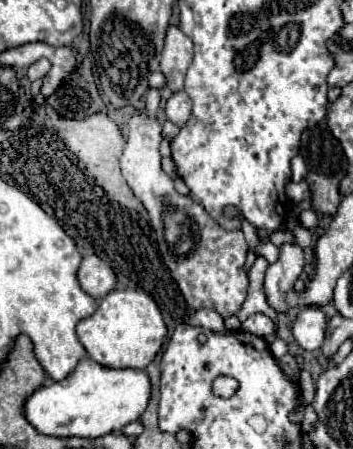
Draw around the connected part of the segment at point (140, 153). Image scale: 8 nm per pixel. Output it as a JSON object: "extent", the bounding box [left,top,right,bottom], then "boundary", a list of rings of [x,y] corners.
{"extent":[121,108,247,318],"boundary":[[[145,108],[137,110],[127,124],[127,146],[121,156],[121,172],[133,194],[149,212],[157,242],[163,244],[159,254],[171,276],[179,284],[185,300],[195,310],[213,308],[223,318],[239,312],[247,298],[247,272],[243,270],[247,242],[241,230],[221,228],[201,204],[177,194],[173,180],[161,168],[161,124],[155,116],[147,116]]]}

